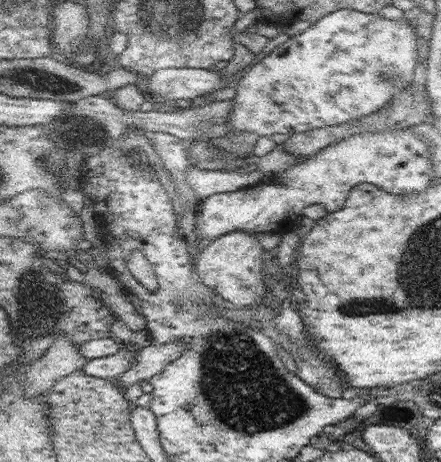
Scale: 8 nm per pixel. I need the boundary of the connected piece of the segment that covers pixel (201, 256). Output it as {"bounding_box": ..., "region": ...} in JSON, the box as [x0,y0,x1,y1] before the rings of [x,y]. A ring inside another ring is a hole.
{"bounding_box":[193,231,269,308],"region":[[[232,231],[209,241],[209,243],[198,251],[193,258],[194,271],[196,272],[195,276],[199,279],[199,283],[201,285],[208,285],[208,288],[216,291],[216,293],[232,307],[246,308],[259,305],[269,280],[262,276],[263,270],[265,269],[262,254],[264,254],[265,250],[262,248],[262,244],[260,244],[258,239],[259,235],[255,233],[249,233],[248,231]]]}

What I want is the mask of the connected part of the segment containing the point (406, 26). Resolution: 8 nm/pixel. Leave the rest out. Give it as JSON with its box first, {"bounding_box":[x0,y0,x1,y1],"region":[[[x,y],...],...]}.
{"bounding_box":[228,9,418,137],"region":[[[340,9],[317,20],[305,32],[276,46],[268,56],[254,64],[250,72],[235,80],[237,96],[228,122],[228,137],[240,131],[255,132],[260,137],[273,134],[290,136],[300,131],[330,127],[346,121],[357,122],[389,106],[396,90],[413,82],[418,62],[418,42],[413,22],[406,18],[390,20],[379,14]]]}

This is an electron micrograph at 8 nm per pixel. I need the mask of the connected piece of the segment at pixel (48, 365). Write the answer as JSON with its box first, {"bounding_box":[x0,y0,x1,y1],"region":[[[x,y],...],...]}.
{"bounding_box":[22,336,88,398],"region":[[[60,336],[48,352],[40,360],[36,360],[24,374],[22,384],[26,396],[42,392],[42,396],[47,398],[56,381],[82,369],[87,362],[88,359],[82,356],[68,336]]]}

